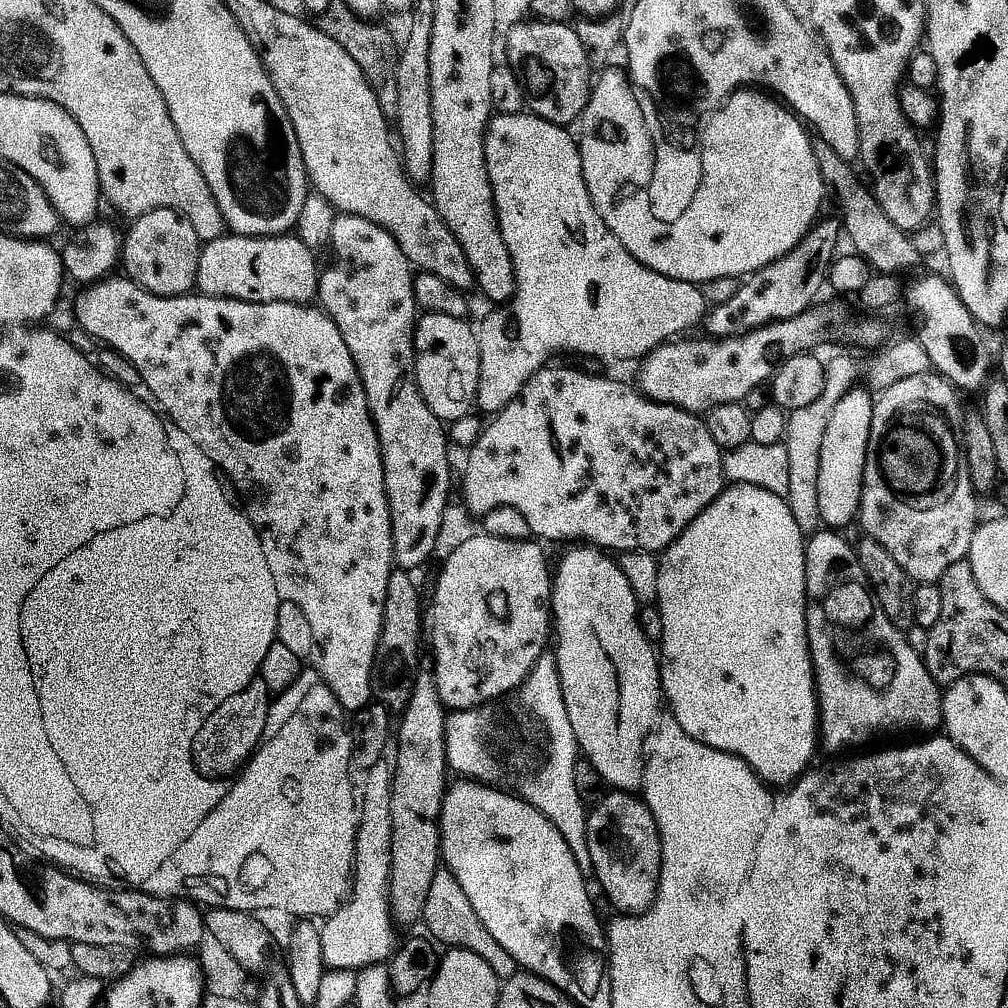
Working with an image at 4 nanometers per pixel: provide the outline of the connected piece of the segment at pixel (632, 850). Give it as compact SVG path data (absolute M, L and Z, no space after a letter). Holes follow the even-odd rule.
M613 791L613 796L608 796L592 813L589 814L588 820L586 819L586 827L588 830L588 853L592 859L592 872L594 876L600 879L600 884L604 887L604 892L608 895L607 903L614 908L617 904L620 904L616 912L621 913L623 908L642 908L648 911L656 902L656 892L660 888L660 870L664 866L664 844L660 841L660 828L656 825L656 819L651 810L649 810L647 803L639 795L629 794L627 791ZM640 844L648 844L648 872L640 872L640 864L636 864L636 868L632 868L632 872L624 872L624 868L628 868L628 864L632 864L632 860L636 860L636 856L644 856L644 852L636 852L636 848L640 848Z

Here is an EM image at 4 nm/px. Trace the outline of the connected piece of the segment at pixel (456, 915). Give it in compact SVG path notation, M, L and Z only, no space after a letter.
M446 866L441 867L440 871L434 874L434 882L430 886L430 898L426 898L422 924L423 927L428 927L427 935L437 945L448 944L444 946L449 949L470 950L470 954L478 954L478 958L482 958L482 962L486 962L486 966L494 970L494 974L501 982L514 978L518 974L516 960L510 958L510 954L506 954L506 950L502 950L502 945L492 937L490 930L482 926L478 914L474 914L474 909L466 898L466 890L462 890L458 878Z

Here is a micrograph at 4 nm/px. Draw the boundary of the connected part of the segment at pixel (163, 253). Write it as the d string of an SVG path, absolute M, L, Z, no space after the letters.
M156 209L145 211L132 224L128 236L123 237L122 268L125 268L127 279L139 288L152 292L155 296L186 296L197 287L196 275L200 269L202 241L194 226L180 212L174 209Z

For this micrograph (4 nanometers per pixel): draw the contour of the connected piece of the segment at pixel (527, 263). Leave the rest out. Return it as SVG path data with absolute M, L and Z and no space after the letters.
M496 114L491 117L490 123L486 128L486 135L484 137L484 161L488 167L488 180L492 183L492 198L496 206L496 218L500 222L500 233L504 239L504 245L508 248L508 253L512 256L512 262L514 265L514 271L516 273L516 293L520 296L520 320L524 320L525 326L538 326L539 330L542 332L558 332L562 334L562 339L564 339L564 344L567 345L566 353L574 354L577 352L580 356L592 356L593 361L600 362L603 356L628 356L632 362L639 361L648 355L649 352L654 351L657 347L662 344L666 344L673 338L683 337L685 334L683 332L688 332L692 327L699 325L703 321L706 315L706 307L704 308L704 296L699 287L694 284L688 284L686 281L674 281L668 277L664 277L660 273L656 273L652 269L648 269L642 264L635 260L630 253L626 250L626 246L622 246L622 242L610 231L606 226L606 222L598 214L596 209L596 202L592 198L592 191L586 186L586 178L582 174L582 158L580 157L580 146L579 143L574 139L572 140L571 131L565 130L559 124L551 124L546 122L541 116L535 114L519 114L519 115L501 115Z

